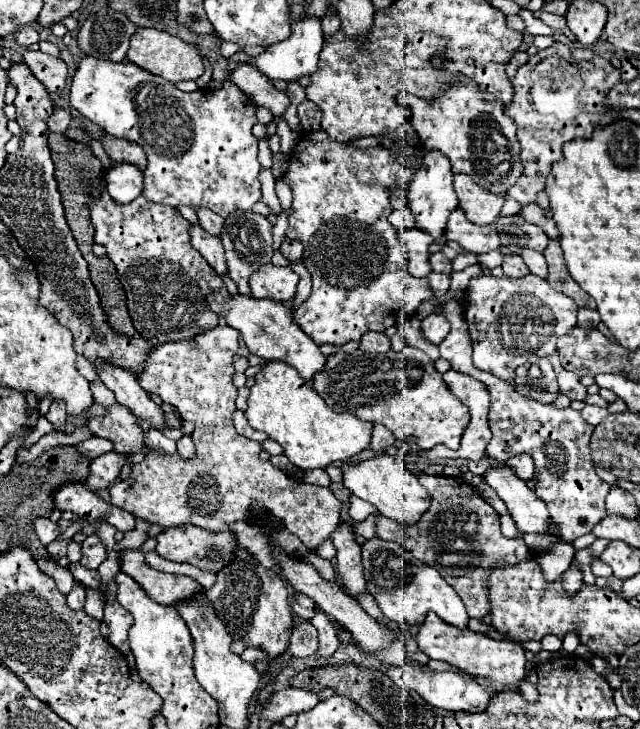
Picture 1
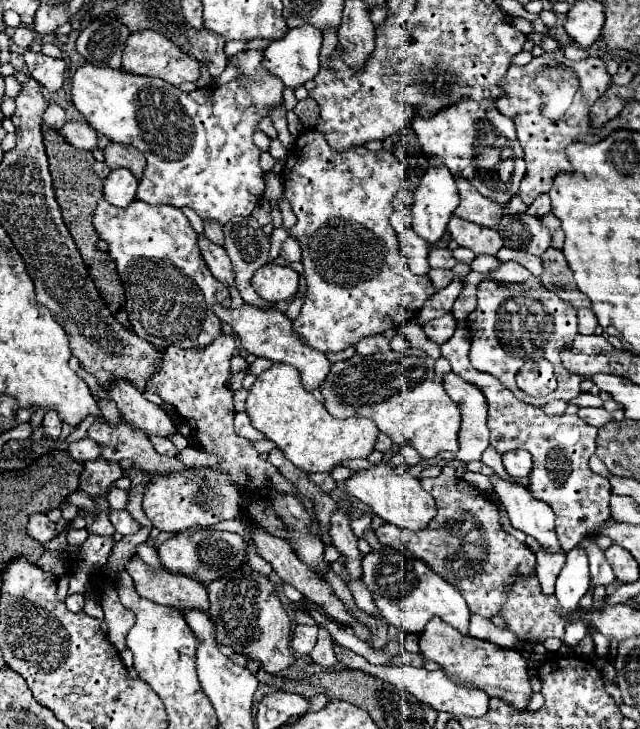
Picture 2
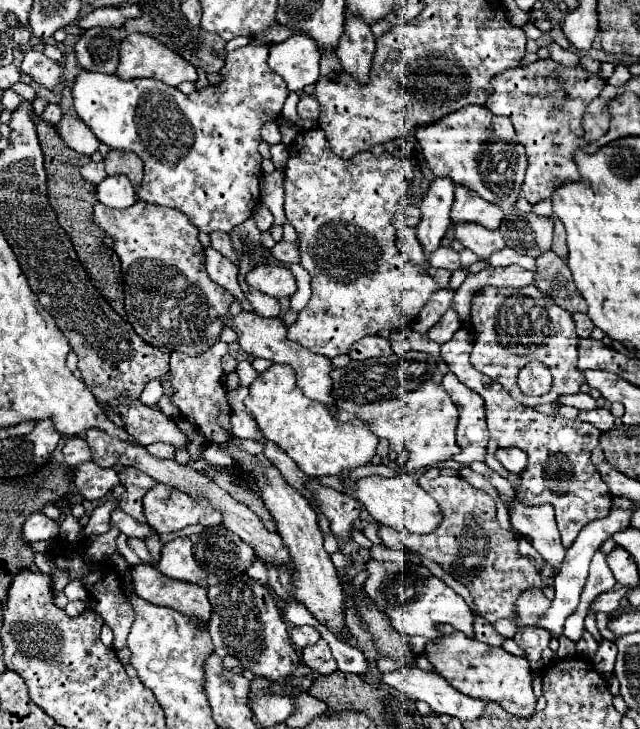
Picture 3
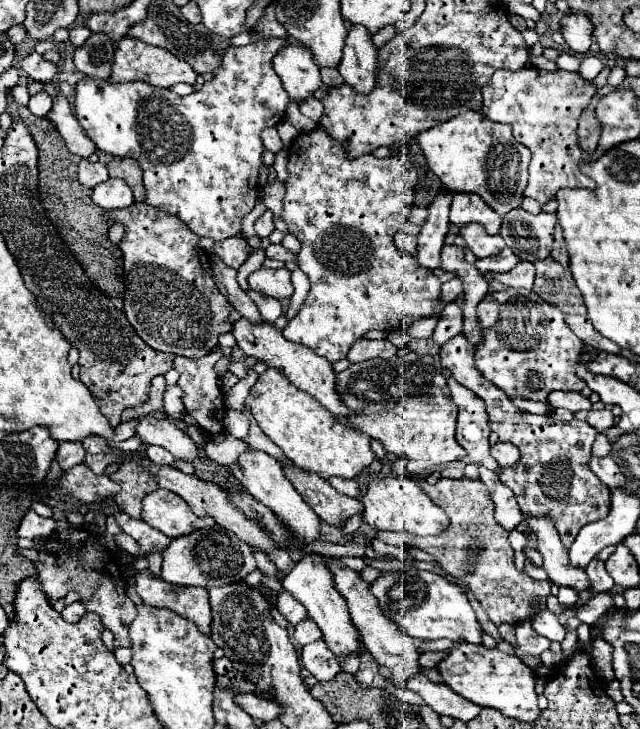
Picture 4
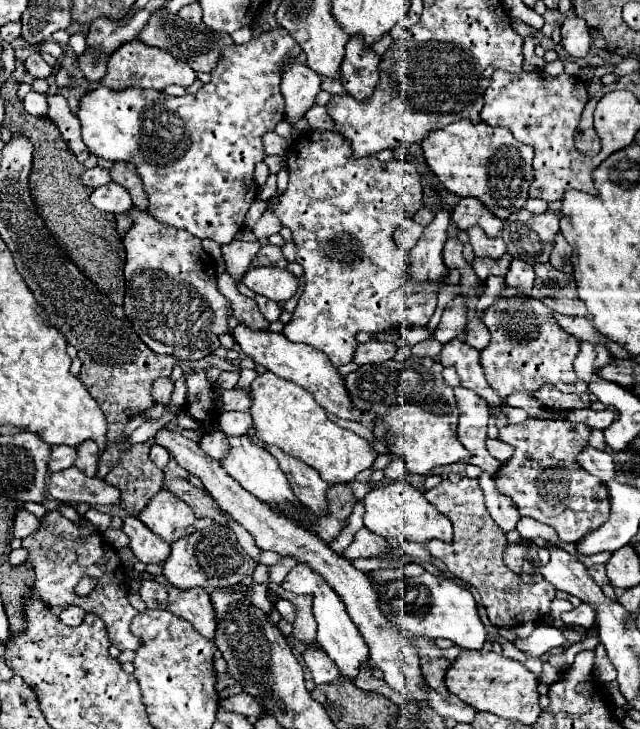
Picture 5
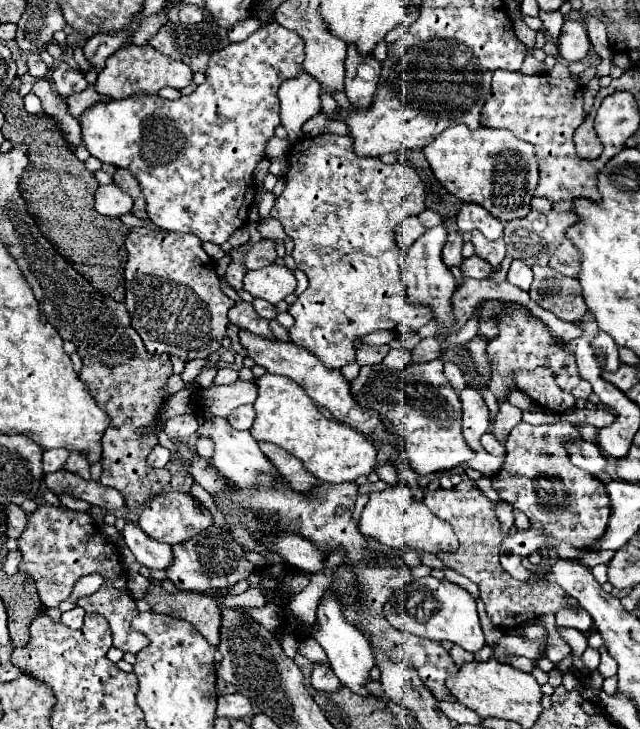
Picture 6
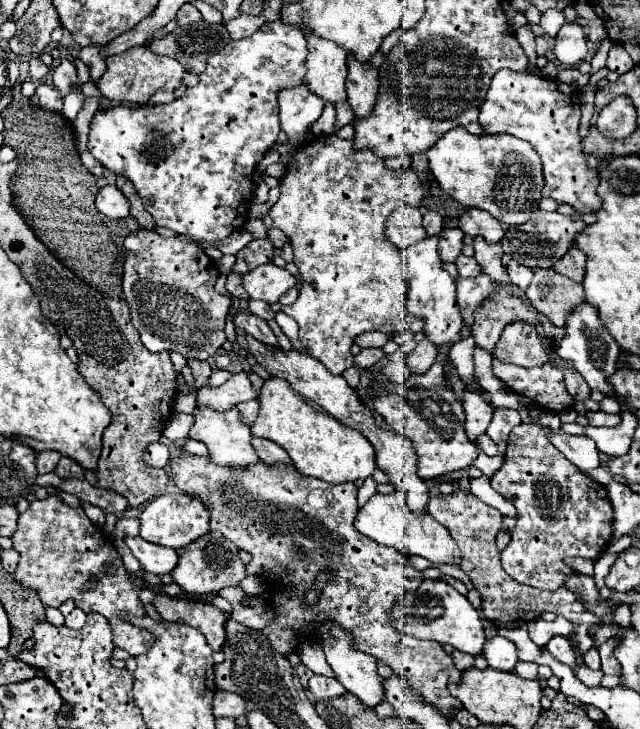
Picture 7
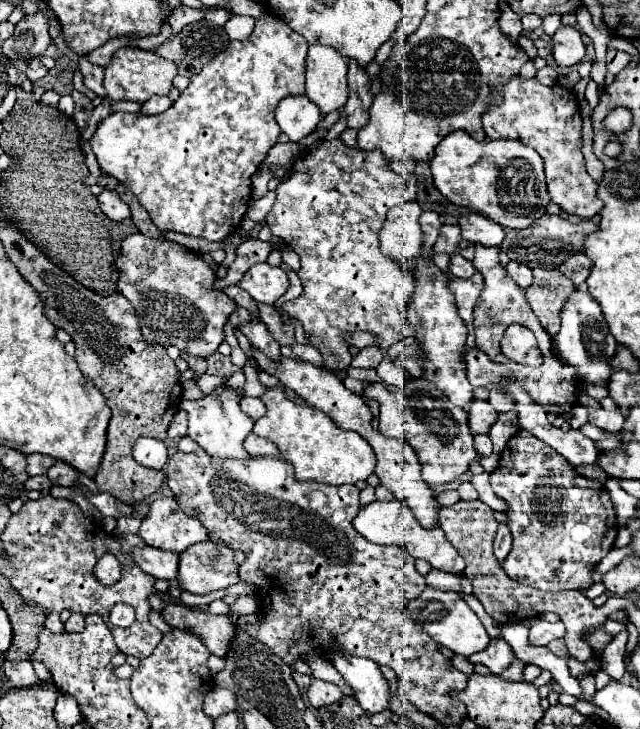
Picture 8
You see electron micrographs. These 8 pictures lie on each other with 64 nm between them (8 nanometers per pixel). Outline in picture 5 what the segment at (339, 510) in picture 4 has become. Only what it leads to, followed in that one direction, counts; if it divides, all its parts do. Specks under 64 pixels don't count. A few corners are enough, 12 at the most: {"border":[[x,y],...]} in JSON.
{"border":[[276,446],[278,460],[294,496],[314,512],[326,510],[328,484],[302,460]]}

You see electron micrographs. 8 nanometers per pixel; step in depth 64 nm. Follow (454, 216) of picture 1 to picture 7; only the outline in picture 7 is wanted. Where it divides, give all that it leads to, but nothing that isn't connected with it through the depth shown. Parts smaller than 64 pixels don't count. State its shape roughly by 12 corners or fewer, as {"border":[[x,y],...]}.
{"border":[[474,238],[474,254],[482,272],[494,284],[512,284],[500,242]]}

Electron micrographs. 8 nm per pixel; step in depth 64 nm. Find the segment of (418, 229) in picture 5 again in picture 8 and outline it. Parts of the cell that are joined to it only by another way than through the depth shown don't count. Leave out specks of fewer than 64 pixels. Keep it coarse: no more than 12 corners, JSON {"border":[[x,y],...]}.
{"border":[[416,200],[392,208],[380,248],[412,274],[422,248]]}

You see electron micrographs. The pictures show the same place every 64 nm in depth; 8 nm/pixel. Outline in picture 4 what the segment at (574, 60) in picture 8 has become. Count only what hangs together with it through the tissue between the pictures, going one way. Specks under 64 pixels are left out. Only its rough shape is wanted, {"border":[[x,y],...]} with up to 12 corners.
{"border":[[566,14],[562,36],[574,54],[590,50],[594,26],[588,16]]}

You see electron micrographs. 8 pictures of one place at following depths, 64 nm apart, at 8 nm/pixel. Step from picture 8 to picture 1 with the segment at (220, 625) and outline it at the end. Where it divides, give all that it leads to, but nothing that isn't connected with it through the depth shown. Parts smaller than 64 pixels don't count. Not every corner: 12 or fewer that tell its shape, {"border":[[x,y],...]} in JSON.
{"border":[[140,550],[124,552],[122,570],[154,602],[174,606],[202,592],[194,578],[150,568]]}

